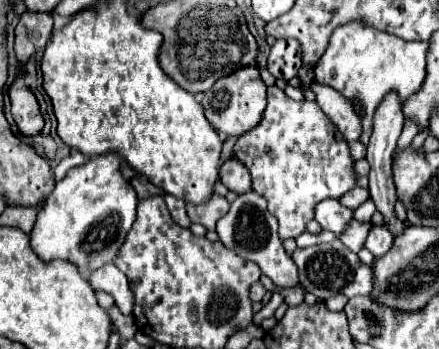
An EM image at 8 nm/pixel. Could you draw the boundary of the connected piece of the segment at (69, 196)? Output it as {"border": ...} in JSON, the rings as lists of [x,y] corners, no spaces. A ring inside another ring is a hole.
{"border":[[[116,153],[98,155],[98,157],[92,157],[84,165],[70,169],[66,173],[66,177],[56,183],[54,191],[46,199],[46,205],[40,211],[40,215],[34,223],[34,229],[30,233],[30,245],[40,259],[44,259],[44,261],[66,259],[66,261],[72,261],[74,265],[78,265],[84,271],[96,271],[98,267],[102,267],[104,263],[108,263],[116,257],[116,251],[120,249],[124,235],[132,229],[132,223],[136,219],[134,207],[138,203],[134,187],[120,173],[120,165],[122,165],[122,157],[116,155]]]}

